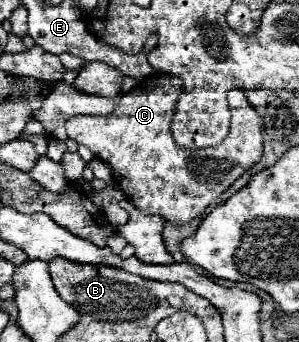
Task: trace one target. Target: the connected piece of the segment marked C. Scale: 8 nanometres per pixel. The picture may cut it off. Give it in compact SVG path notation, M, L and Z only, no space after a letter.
M155 72L123 94L111 114L77 114L67 122L67 136L87 146L95 158L111 168L113 180L135 208L143 214L159 214L169 222L189 222L201 216L223 190L259 162L263 152L261 118L245 98L245 92L237 88L229 90L231 132L225 142L209 150L181 150L169 136L169 118L182 91L181 78Z

